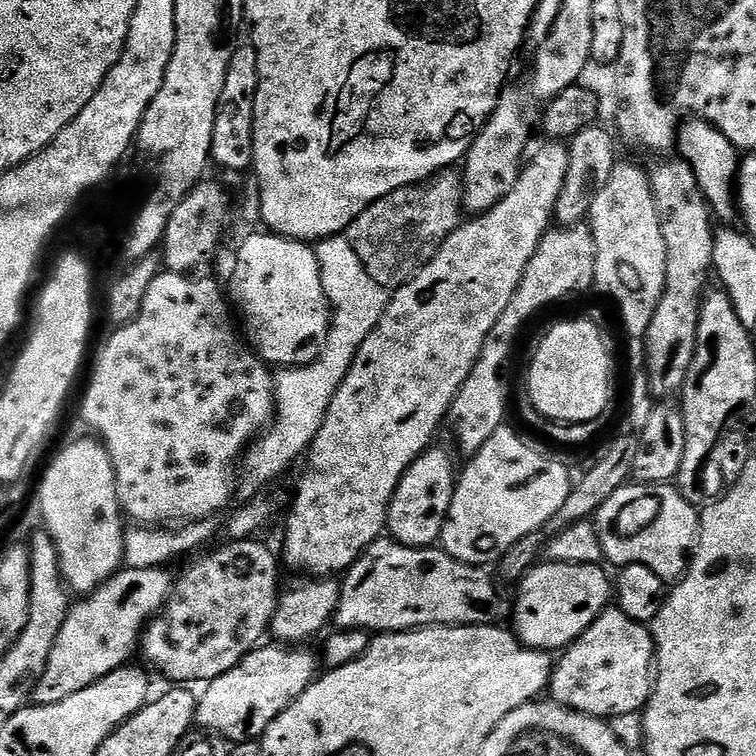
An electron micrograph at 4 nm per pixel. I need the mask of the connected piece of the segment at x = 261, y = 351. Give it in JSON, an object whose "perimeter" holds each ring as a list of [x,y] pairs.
{"perimeter":[[[275,234],[263,235],[248,236],[241,242],[236,252],[236,269],[232,272],[230,300],[239,319],[240,316],[244,319],[242,332],[247,343],[265,364],[300,368],[319,358],[324,345],[328,343],[328,327],[332,325],[332,308],[322,290],[320,263],[315,251],[303,240],[291,240]]]}

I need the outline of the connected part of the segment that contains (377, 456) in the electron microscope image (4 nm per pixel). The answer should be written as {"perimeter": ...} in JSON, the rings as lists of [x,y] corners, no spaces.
{"perimeter":[[[548,143],[552,144],[544,144],[536,153],[534,153],[535,151],[531,153],[531,156],[533,155],[532,161],[530,161],[530,156],[527,163],[521,167],[518,182],[514,182],[510,194],[506,194],[506,198],[502,198],[498,202],[498,206],[494,206],[489,212],[479,213],[475,218],[468,218],[472,220],[465,219],[459,228],[453,230],[450,238],[446,238],[438,255],[427,266],[421,268],[408,283],[391,293],[383,318],[378,322],[378,326],[374,326],[370,338],[366,338],[366,342],[362,342],[362,346],[350,366],[348,377],[342,382],[342,386],[338,386],[328,407],[326,418],[306,453],[308,469],[305,470],[304,477],[301,478],[300,485],[296,488],[296,497],[293,498],[292,509],[288,512],[288,525],[284,528],[284,556],[282,552],[282,560],[285,565],[288,563],[294,571],[304,572],[300,574],[307,574],[312,578],[332,578],[337,574],[343,574],[368,551],[374,541],[385,535],[388,527],[388,507],[394,498],[394,490],[398,486],[402,474],[406,474],[406,470],[411,464],[433,443],[432,435],[435,434],[436,427],[443,422],[444,416],[446,420],[449,415],[451,406],[456,401],[457,394],[460,393],[461,386],[466,382],[470,370],[474,370],[476,360],[480,357],[480,351],[490,330],[494,330],[494,322],[498,322],[498,318],[502,318],[502,310],[506,310],[506,306],[510,306],[510,298],[514,298],[526,266],[530,262],[530,258],[534,258],[534,250],[539,246],[542,237],[550,231],[558,194],[562,194],[566,170],[570,164],[570,154],[567,143]]]}

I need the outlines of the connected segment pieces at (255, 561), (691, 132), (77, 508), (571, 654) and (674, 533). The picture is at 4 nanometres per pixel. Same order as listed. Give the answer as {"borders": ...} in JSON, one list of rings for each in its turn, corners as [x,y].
{"borders":[[[[249,538],[247,540],[234,540],[224,542],[217,552],[212,552],[209,556],[204,556],[201,560],[196,560],[181,576],[175,577],[172,585],[172,593],[168,595],[168,601],[164,604],[164,608],[156,616],[148,621],[142,637],[142,652],[144,648],[144,656],[165,676],[166,679],[172,680],[168,682],[192,682],[188,680],[201,680],[207,682],[218,678],[222,674],[226,674],[230,669],[235,668],[249,652],[253,651],[261,643],[260,640],[269,631],[272,619],[276,613],[276,601],[281,595],[282,587],[280,588],[280,568],[278,556],[271,552],[264,544],[259,544],[259,539]]],[[[688,118],[678,129],[678,152],[694,170],[698,186],[706,198],[712,215],[721,225],[728,226],[738,216],[738,173],[741,153],[732,145],[730,138],[722,134],[710,122]]],[[[88,439],[92,440],[66,445],[53,458],[52,465],[45,470],[40,480],[40,516],[44,519],[43,527],[56,544],[60,573],[72,594],[91,594],[95,588],[101,588],[114,573],[121,571],[124,563],[126,520],[120,507],[114,466],[110,462],[110,454],[99,439]]],[[[618,606],[605,608],[604,613],[577,640],[572,641],[561,656],[564,657],[555,661],[550,681],[550,696],[555,703],[587,716],[611,718],[618,714],[640,712],[652,697],[656,643],[645,625],[627,616]]],[[[629,482],[622,485],[618,490],[614,490],[614,494],[610,494],[610,498],[606,498],[606,502],[602,502],[602,506],[596,511],[594,523],[598,530],[598,538],[602,542],[602,550],[604,551],[604,560],[607,563],[616,564],[615,566],[623,566],[625,564],[641,564],[650,570],[654,570],[654,574],[658,574],[658,578],[662,578],[665,585],[675,585],[688,573],[688,565],[692,563],[692,554],[696,550],[696,543],[700,541],[700,512],[697,505],[686,502],[686,498],[682,498],[680,489],[667,484],[637,484]]]]}

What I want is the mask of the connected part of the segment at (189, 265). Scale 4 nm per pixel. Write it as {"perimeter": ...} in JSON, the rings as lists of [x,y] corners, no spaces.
{"perimeter":[[[208,183],[197,184],[178,210],[170,214],[162,245],[162,264],[169,272],[195,273],[195,268],[202,267],[224,240],[224,231],[228,228],[228,192],[220,184]]]}

